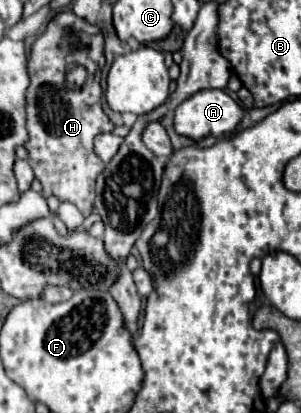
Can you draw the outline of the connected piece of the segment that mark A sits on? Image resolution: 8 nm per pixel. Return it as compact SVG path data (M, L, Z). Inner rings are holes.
M204 89L188 97L174 111L174 127L180 135L186 135L194 141L202 137L222 137L224 133L232 133L244 117L244 109L222 89Z

